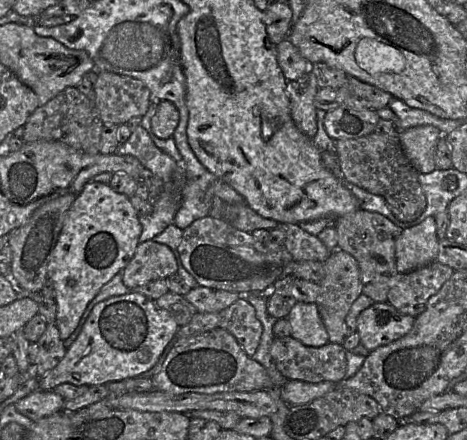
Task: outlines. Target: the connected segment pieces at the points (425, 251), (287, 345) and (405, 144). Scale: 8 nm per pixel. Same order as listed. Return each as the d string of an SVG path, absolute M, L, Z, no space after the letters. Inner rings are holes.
M434 216L404 228L396 240L395 258L398 273L407 273L437 260L438 238Z
M291 335L283 338L275 337L270 347L270 354L276 368L288 381L338 383L345 378L346 350L341 344L328 342L321 347L309 347Z
M422 125L398 131L400 146L417 172L426 174L437 169L435 158L442 132L432 125Z

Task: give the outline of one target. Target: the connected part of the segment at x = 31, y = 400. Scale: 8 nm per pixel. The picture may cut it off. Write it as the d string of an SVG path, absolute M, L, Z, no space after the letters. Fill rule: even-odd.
M35 390L14 403L16 410L33 422L61 412L63 405L64 399L53 390Z

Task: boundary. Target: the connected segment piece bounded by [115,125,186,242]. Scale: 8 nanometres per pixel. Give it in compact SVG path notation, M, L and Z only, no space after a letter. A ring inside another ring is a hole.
M139 125L132 133L130 138L121 144L117 152L118 155L130 155L135 157L141 162L144 168L148 169L163 181L163 190L152 201L153 211L150 215L138 216L139 221L142 225L142 233L139 237L139 242L146 242L152 240L155 236L162 233L165 228L173 224L175 215L180 208L182 201L182 189L186 184L186 171L181 163L176 162L168 154L160 150L150 138L148 132Z

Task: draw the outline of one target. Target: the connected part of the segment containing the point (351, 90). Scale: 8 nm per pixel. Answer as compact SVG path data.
M348 75L337 93L341 106L375 111L387 107L393 98L390 93Z

